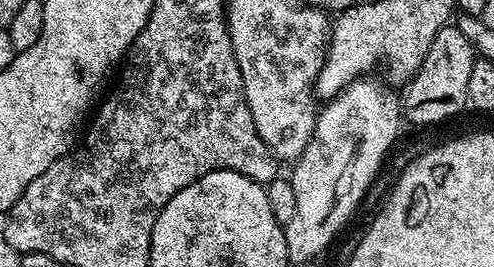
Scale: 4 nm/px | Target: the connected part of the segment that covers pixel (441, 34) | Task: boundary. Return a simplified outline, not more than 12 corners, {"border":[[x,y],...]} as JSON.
{"border":[[436,31],[400,105],[414,125],[467,108],[474,44]]}

